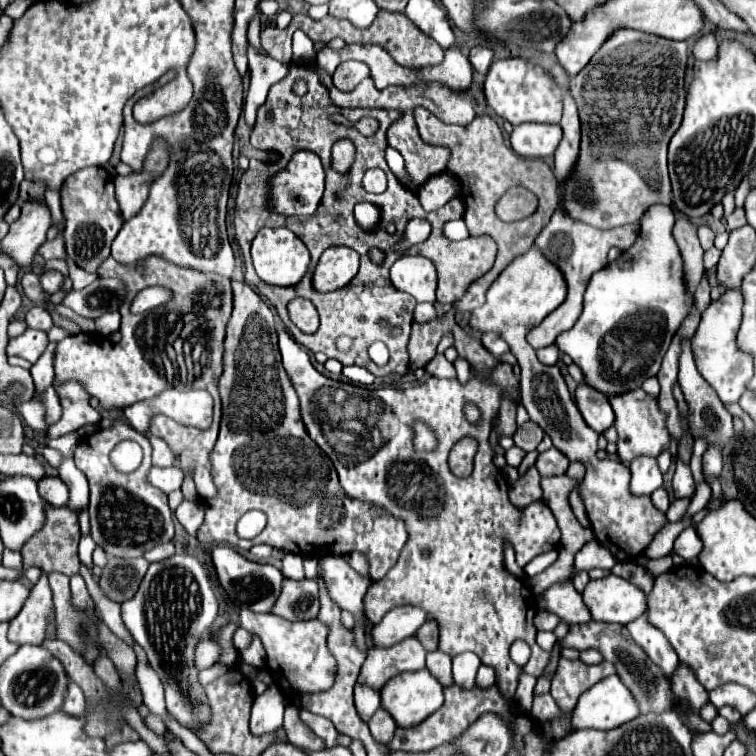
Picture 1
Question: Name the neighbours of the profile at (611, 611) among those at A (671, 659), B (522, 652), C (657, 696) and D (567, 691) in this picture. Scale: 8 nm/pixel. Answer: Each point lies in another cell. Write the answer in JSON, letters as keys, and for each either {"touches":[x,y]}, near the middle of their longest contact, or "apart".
{"A":{"touches":[636,619]},"B":"apart","C":{"touches":[608,622]},"D":"apart"}

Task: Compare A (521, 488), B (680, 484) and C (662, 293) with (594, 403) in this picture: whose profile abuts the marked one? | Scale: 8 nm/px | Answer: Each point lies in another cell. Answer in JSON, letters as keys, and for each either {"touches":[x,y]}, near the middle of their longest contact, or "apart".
{"A":"apart","B":"apart","C":{"touches":[596,390]}}

